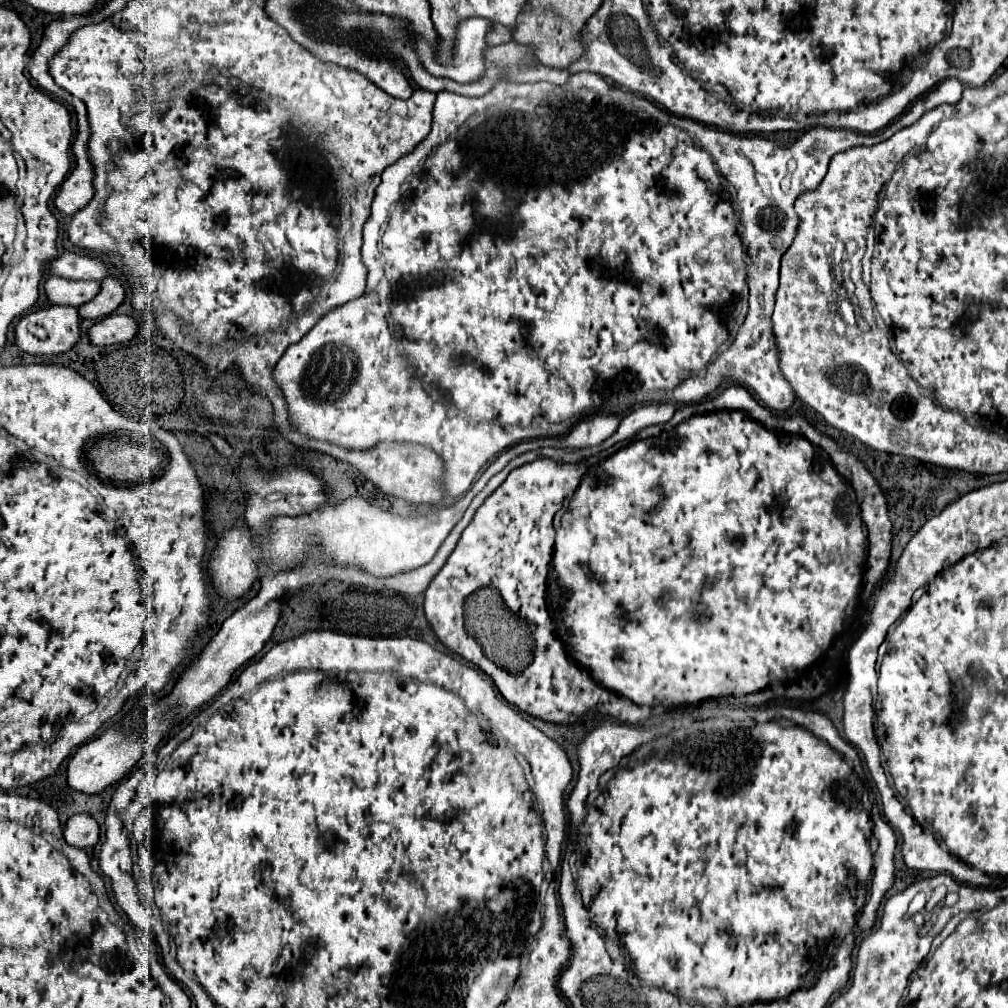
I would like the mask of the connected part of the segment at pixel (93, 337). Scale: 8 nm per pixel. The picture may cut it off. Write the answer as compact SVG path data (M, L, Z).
M106 316L88 330L88 338L94 346L110 346L128 342L138 332L138 322L132 316Z

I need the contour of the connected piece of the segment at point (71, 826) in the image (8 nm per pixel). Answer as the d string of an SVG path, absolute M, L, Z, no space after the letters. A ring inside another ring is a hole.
M76 814L64 826L64 840L74 848L92 848L100 840L100 828L92 816Z

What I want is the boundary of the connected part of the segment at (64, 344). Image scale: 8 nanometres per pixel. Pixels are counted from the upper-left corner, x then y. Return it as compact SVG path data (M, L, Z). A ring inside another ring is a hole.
M48 306L22 316L14 328L16 346L28 354L60 354L70 350L80 336L80 318L74 306Z

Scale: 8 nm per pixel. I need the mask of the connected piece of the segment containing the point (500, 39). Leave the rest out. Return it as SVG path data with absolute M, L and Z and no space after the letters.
M494 24L494 26L490 28L490 32L486 34L486 44L488 44L488 46L506 44L506 42L510 42L510 40L512 40L512 32L506 30L506 28L500 24Z

